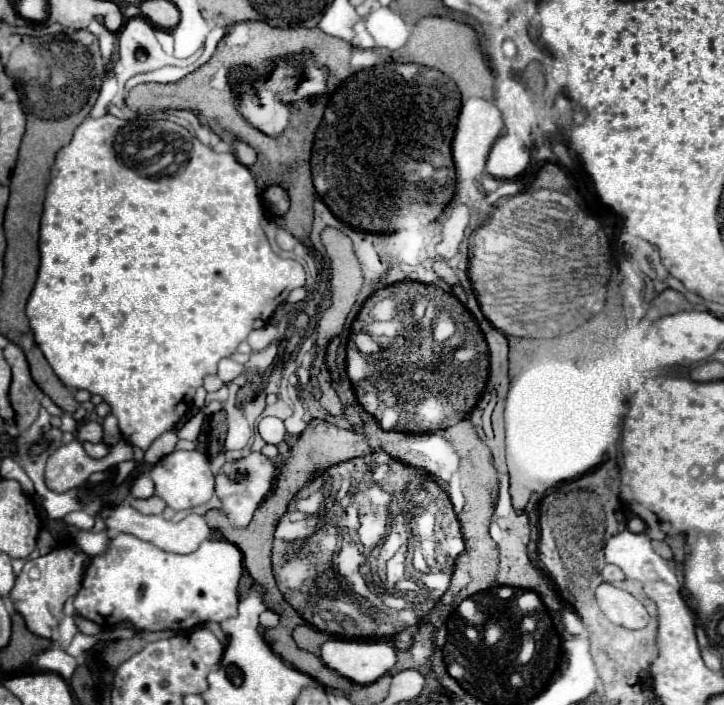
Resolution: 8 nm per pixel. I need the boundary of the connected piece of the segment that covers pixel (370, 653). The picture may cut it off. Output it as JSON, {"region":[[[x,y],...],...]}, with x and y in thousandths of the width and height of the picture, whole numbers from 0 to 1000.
{"region":[[[453,908],[442,919],[453,948],[492,970],[514,970],[544,945],[544,919],[533,911]]]}

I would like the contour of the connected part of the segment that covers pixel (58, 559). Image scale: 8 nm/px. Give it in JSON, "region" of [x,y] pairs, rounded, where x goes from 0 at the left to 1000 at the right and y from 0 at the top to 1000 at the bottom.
{"region":[[[102,772],[75,777],[69,786],[55,789],[50,794],[39,794],[30,806],[30,811],[22,820],[22,831],[14,840],[17,860],[25,871],[30,871],[39,894],[55,905],[69,905],[72,891],[80,891],[86,879],[86,862],[88,854],[102,845],[110,834],[113,820],[113,803],[122,789],[110,783]]]}

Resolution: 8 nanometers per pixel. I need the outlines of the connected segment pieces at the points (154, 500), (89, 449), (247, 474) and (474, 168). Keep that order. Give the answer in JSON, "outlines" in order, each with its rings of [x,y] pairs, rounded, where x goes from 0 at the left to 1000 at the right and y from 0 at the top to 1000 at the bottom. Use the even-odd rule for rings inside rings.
{"outlines":[[[[210,704],[210,706],[202,706],[202,709],[177,709],[180,718],[185,718],[191,726],[196,729],[224,729],[227,721],[229,721],[229,712],[218,704]]],[[[116,627],[116,638],[119,638],[119,644],[127,647],[127,650],[144,650],[144,647],[152,641],[152,635],[149,635],[144,627],[135,627],[135,630]]],[[[348,641],[340,650],[309,658],[304,672],[298,675],[298,704],[304,706],[309,726],[323,746],[343,746],[345,743],[351,723],[356,721],[356,715],[365,709],[365,704],[376,692],[378,675],[381,675],[381,661],[362,641]]],[[[649,139],[646,145],[641,145],[635,165],[633,165],[630,190],[624,199],[624,224],[627,224],[633,258],[655,258],[669,244],[677,210],[682,199],[693,190],[693,184],[696,184],[693,159],[688,156],[682,145],[674,145],[666,139]]]]}

